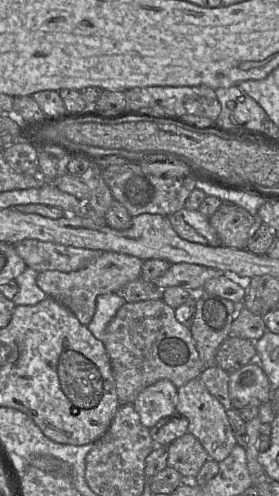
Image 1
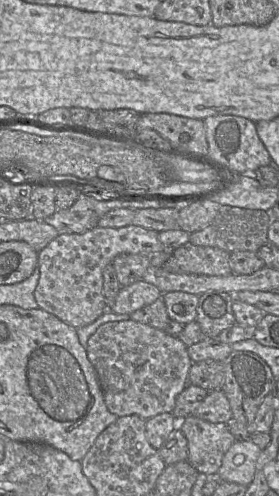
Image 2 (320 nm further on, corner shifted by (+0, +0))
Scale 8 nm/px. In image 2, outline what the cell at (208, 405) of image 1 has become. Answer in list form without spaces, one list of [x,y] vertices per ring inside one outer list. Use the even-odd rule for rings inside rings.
[[[189,415],[178,423],[178,428],[187,440],[187,461],[200,473],[215,474],[228,449],[236,441],[229,431],[227,422],[211,423],[194,415]]]

